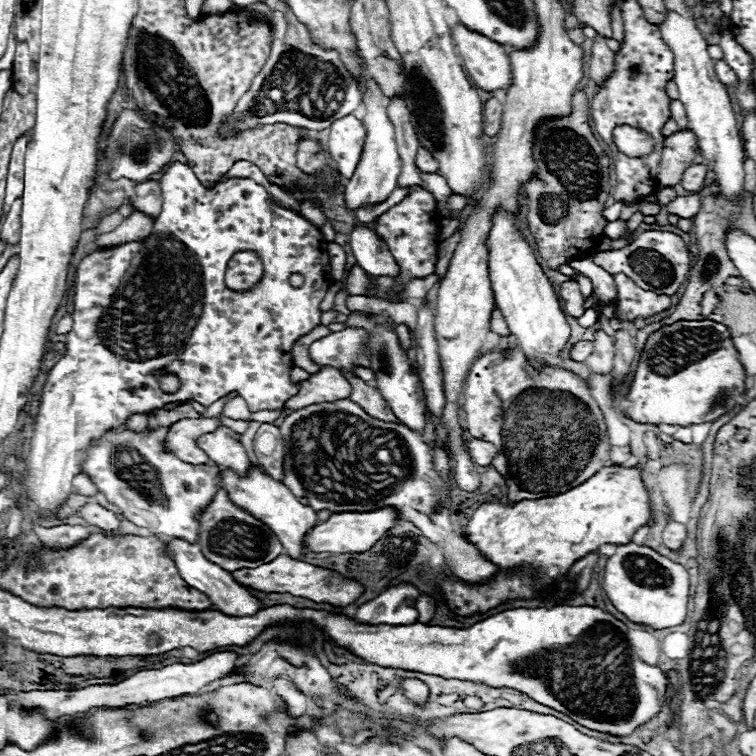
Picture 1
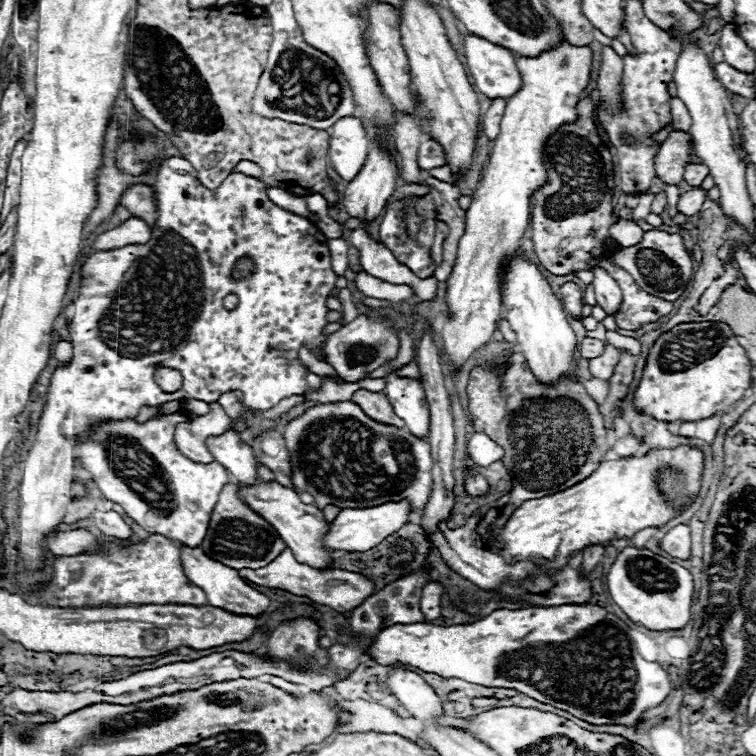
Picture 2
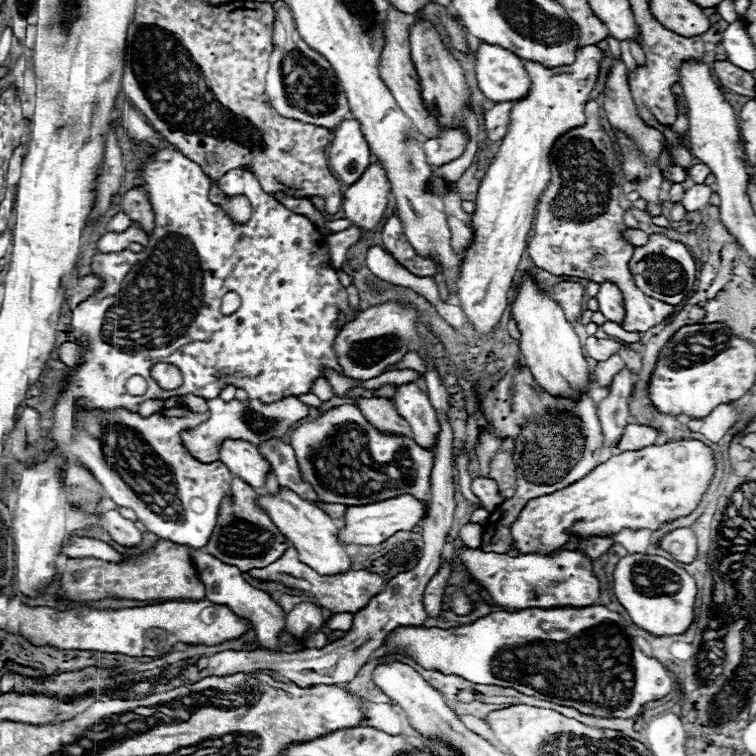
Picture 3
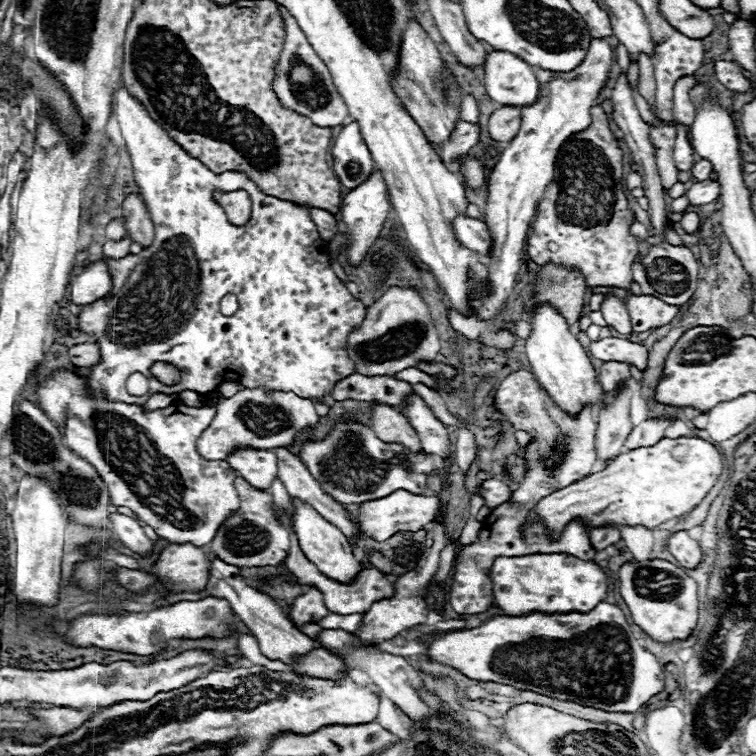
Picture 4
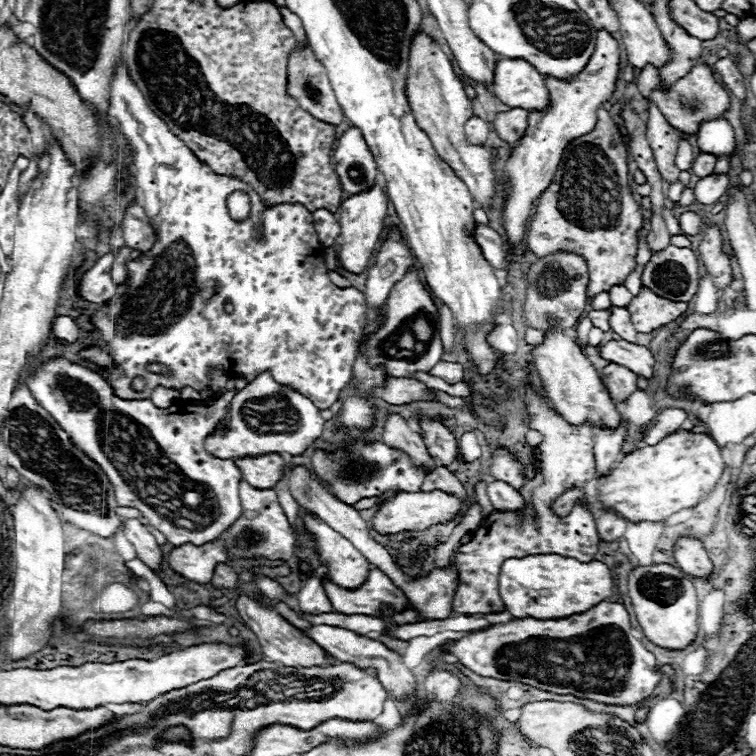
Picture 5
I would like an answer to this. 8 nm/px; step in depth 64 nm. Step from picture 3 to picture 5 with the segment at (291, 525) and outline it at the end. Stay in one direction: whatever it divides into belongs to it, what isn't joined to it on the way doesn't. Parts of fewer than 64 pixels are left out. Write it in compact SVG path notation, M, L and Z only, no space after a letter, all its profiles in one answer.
M306 516L304 528L316 542L316 550L322 562L328 562L330 580L342 588L358 588L366 582L370 562L336 530L318 522L314 516Z

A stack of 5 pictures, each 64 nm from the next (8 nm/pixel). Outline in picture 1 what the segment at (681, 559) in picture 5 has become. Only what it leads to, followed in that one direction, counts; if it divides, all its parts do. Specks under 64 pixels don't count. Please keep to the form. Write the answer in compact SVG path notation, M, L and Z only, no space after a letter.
M670 522L664 528L664 546L670 550L680 550L686 540L686 526L680 522Z

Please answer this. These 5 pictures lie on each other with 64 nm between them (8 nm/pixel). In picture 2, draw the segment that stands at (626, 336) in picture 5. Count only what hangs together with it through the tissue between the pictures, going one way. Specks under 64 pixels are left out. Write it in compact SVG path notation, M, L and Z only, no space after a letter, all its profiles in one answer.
M596 268L594 272L594 292L598 306L610 316L620 310L622 304L622 292L612 276L608 276L602 268Z

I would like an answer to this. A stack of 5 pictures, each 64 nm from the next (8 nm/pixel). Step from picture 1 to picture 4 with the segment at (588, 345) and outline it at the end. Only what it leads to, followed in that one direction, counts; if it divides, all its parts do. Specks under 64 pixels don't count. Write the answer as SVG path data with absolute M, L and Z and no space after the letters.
M604 338L598 342L590 342L590 352L602 362L626 362L636 366L638 370L646 370L648 366L648 348L626 338Z

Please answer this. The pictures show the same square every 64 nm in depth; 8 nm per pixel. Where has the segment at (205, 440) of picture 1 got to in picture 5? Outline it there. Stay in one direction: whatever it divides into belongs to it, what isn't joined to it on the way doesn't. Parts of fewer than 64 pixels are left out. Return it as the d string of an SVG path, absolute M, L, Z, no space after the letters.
M266 454L266 456L256 456L256 458L238 458L234 460L236 466L240 468L244 480L258 488L274 488L282 476L284 476L284 458L280 454Z

